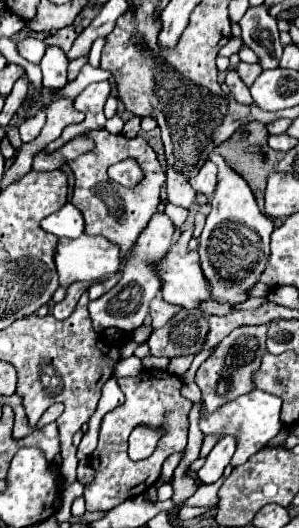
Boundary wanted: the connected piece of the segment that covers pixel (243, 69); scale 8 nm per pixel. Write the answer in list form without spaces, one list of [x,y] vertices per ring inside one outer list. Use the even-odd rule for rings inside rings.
[[[246,62],[238,64],[238,74],[240,74],[240,78],[244,80],[246,86],[250,86],[260,76],[260,72],[262,72],[260,64],[246,64]]]

